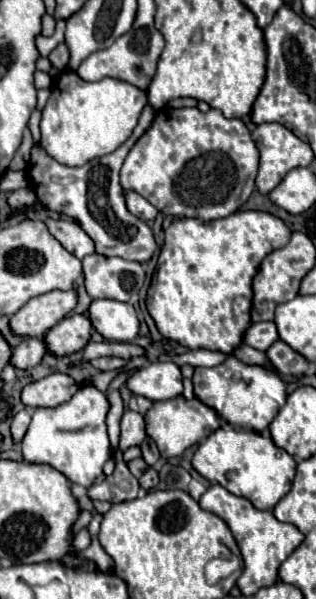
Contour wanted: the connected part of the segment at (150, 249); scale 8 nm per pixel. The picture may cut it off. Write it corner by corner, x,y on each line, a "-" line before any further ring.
147,105
143,109
143,115
139,117
135,131
121,147
117,147
113,153
97,157
81,167
61,165
55,159
51,159
43,151
43,147
33,147
27,175
31,177
31,187
35,189
37,197
49,211
57,211
57,213
65,213
65,215
73,217
85,229
85,233
95,241
97,253
101,253
101,255
145,263
153,257
153,253
157,249
153,231
149,229
149,225
127,211
125,193
119,185
121,165
123,165
129,149
135,145
135,141
149,129
153,115
155,115
155,109

